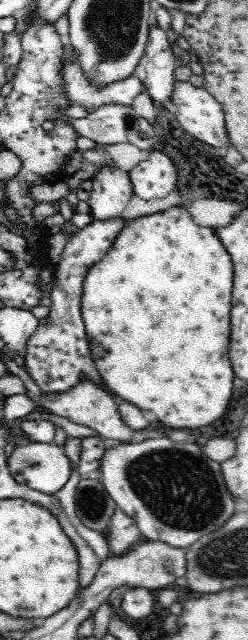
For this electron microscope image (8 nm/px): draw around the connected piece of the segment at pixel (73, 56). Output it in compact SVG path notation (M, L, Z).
M66 40L62 45L62 68L58 71L60 77L62 77L62 95L67 98L67 102L71 103L71 106L81 106L87 114L94 113L97 109L100 109L105 105L117 105L123 106L123 108L133 108L134 102L137 97L141 96L143 92L143 83L133 72L123 80L115 80L112 82L105 82L100 86L97 86L87 74L85 74L85 68L81 66L81 52L71 47L71 43Z

